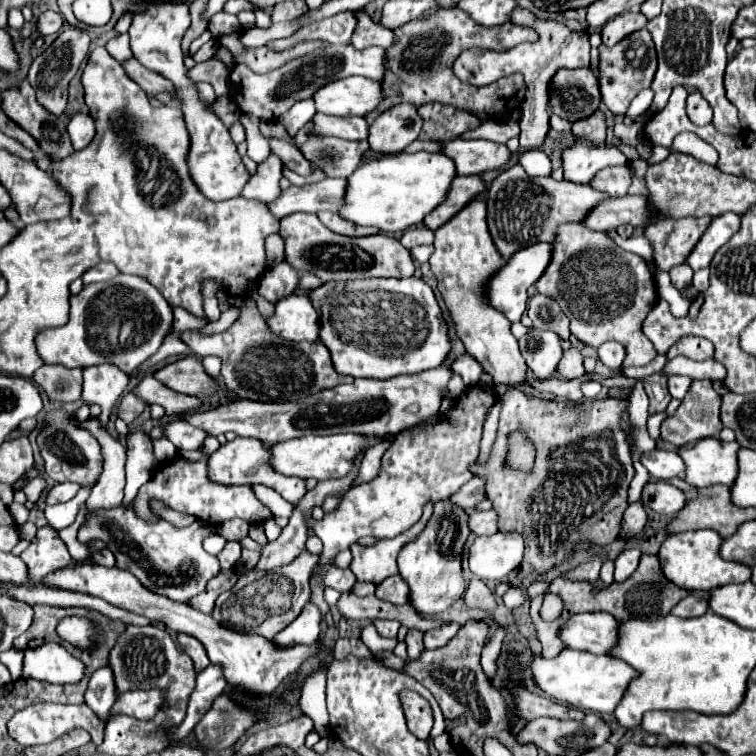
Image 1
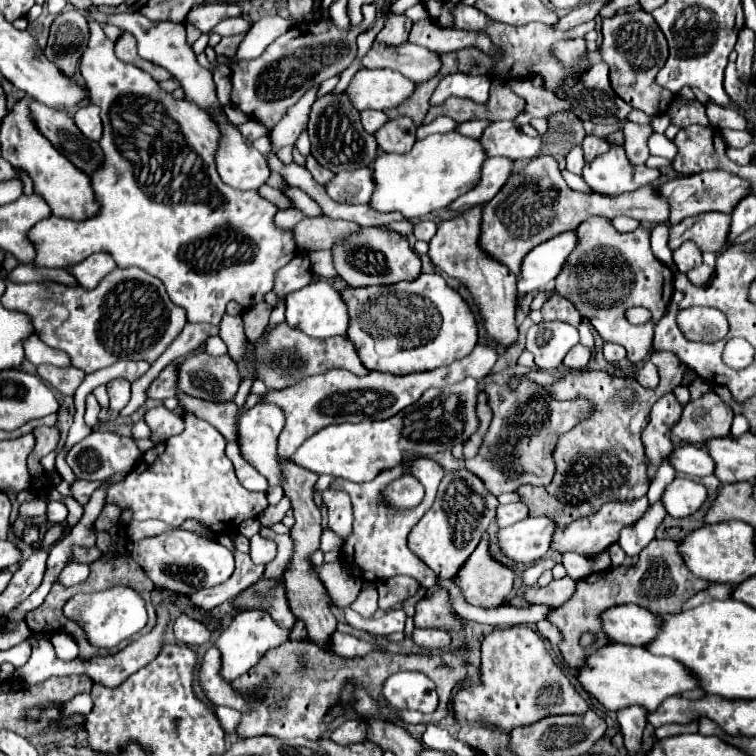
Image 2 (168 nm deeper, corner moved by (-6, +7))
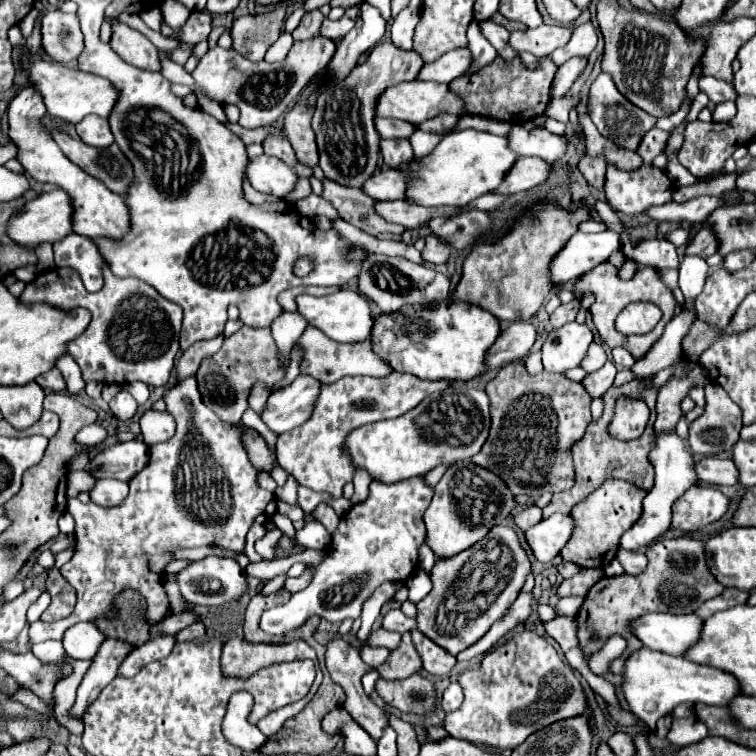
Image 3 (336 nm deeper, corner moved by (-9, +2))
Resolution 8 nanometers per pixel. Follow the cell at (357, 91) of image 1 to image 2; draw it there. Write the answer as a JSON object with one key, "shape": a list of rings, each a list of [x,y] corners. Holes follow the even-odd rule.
{"shape":[[[361,68],[347,88],[357,110],[391,110],[403,104],[417,84],[393,70],[369,70]]]}

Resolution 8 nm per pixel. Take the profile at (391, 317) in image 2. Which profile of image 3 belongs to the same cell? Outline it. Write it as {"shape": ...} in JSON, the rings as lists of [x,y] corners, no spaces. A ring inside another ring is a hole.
{"shape":[[[448,295],[442,301],[404,305],[398,311],[374,317],[370,341],[372,351],[394,371],[420,379],[472,379],[482,373],[484,355],[498,333],[500,327],[492,313],[464,301],[452,301]]]}

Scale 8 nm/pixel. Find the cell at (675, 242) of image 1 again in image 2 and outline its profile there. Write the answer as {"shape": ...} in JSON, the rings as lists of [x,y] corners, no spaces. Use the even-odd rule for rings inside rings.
{"shape":[[[705,212],[689,216],[679,224],[671,226],[669,246],[671,250],[675,250],[685,240],[693,240],[703,252],[719,254],[729,246],[729,220],[731,214],[723,212]]]}

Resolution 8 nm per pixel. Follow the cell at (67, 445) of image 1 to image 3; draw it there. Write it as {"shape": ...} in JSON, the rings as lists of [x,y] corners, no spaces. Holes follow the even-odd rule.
{"shape":[[[140,439],[126,441],[126,443],[114,443],[102,451],[98,451],[86,471],[96,479],[106,479],[108,475],[114,475],[120,481],[130,481],[144,465],[148,463],[148,445]]]}

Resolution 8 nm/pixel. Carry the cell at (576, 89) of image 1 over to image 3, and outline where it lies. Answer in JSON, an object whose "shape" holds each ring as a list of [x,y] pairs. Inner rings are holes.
{"shape":[[[604,71],[590,85],[590,93],[588,93],[588,115],[590,115],[590,119],[594,121],[594,125],[598,127],[598,131],[604,137],[614,139],[618,145],[628,147],[632,151],[640,143],[640,137],[644,137],[644,133],[648,133],[648,129],[652,129],[654,123],[656,123],[656,117],[644,113],[642,109],[638,109],[636,105],[632,105],[624,95],[620,95],[620,91],[616,89],[612,77],[608,73],[604,73]]]}

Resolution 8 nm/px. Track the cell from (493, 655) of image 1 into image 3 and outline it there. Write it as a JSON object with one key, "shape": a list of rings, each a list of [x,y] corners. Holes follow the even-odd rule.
{"shape":[[[566,597],[554,605],[556,617],[574,617],[582,605],[584,597]]]}

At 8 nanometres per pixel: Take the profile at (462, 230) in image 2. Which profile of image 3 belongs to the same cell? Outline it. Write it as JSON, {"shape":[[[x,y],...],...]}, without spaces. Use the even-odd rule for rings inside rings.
{"shape":[[[428,235],[426,237],[426,247],[422,251],[422,259],[436,263],[436,265],[444,265],[448,263],[450,257],[450,247],[446,241],[440,241],[436,235]]]}

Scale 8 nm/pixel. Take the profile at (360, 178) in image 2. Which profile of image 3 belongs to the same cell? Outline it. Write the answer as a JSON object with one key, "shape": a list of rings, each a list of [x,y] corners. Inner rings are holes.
{"shape":[[[396,169],[376,171],[370,179],[366,179],[362,191],[374,201],[404,199],[404,175]]]}

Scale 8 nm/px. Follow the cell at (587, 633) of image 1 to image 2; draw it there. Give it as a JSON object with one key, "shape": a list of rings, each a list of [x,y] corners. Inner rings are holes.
{"shape":[[[637,604],[609,608],[603,616],[603,630],[611,642],[649,646],[661,632],[663,616],[653,614]]]}

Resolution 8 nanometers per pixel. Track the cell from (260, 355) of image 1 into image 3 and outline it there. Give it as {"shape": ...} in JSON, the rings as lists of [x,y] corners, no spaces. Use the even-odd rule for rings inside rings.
{"shape":[[[306,327],[302,337],[296,341],[296,347],[302,349],[302,353],[304,353],[304,357],[300,361],[300,375],[310,375],[320,383],[334,383],[344,375],[384,377],[392,371],[392,369],[388,369],[388,365],[384,365],[384,361],[380,361],[372,353],[372,345],[368,339],[360,341],[360,343],[338,343],[338,341],[324,337],[324,333],[320,333],[316,327]]]}

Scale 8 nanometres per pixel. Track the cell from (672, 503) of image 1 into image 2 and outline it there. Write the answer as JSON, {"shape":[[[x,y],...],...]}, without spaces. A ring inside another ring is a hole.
{"shape":[[[677,476],[665,488],[661,502],[673,518],[689,518],[707,502],[707,498],[709,498],[709,494],[703,484]]]}

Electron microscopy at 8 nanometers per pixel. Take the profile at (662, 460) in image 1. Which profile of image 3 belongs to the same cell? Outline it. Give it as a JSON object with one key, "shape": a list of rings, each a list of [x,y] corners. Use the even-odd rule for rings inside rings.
{"shape":[[[702,457],[696,461],[694,471],[698,481],[708,485],[736,485],[736,467],[730,459],[720,457]]]}

